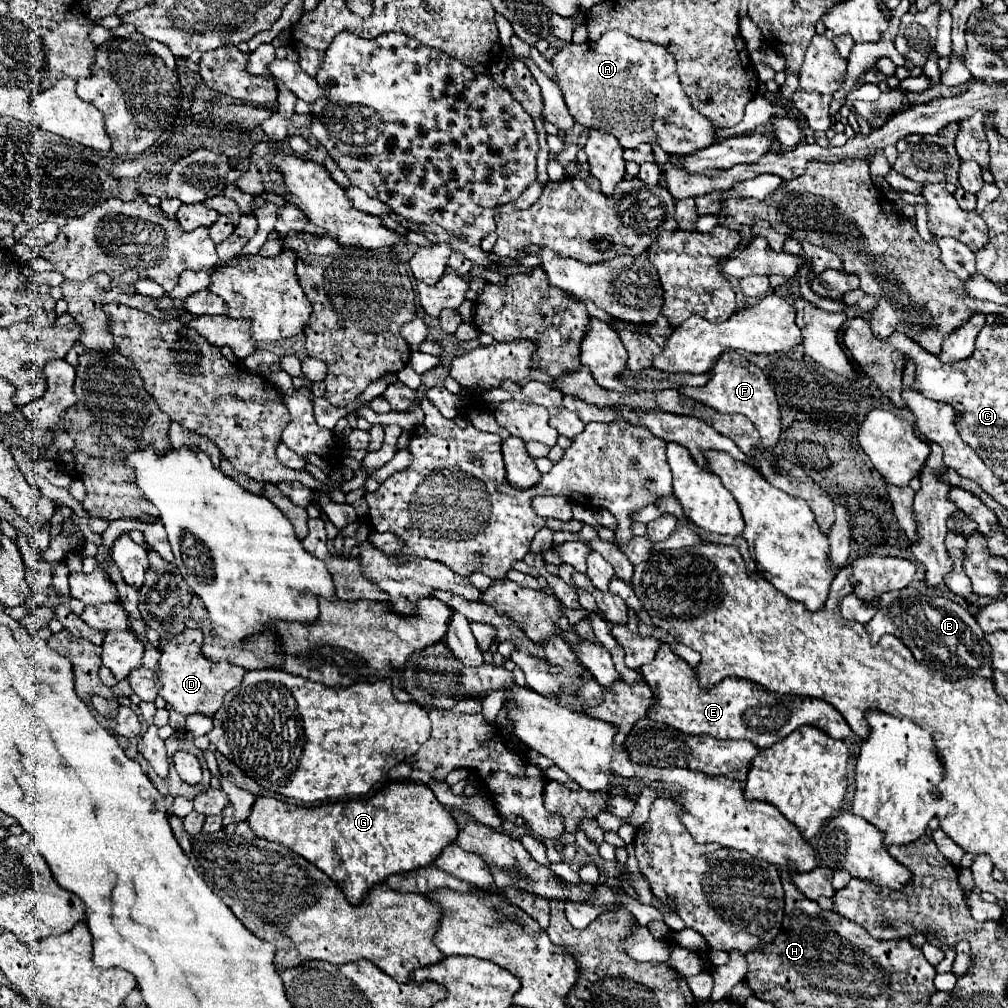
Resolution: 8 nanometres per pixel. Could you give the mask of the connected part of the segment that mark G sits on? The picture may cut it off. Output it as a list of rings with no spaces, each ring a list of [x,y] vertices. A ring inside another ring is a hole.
[[[394,781],[390,783],[390,787],[382,789],[370,799],[330,801],[316,807],[284,803],[274,797],[258,797],[252,805],[248,823],[256,837],[280,843],[304,857],[306,861],[314,863],[338,885],[338,889],[352,905],[358,905],[362,901],[362,895],[366,895],[372,885],[382,883],[382,879],[386,879],[388,875],[430,865],[436,855],[440,855],[440,851],[454,841],[454,835],[458,835],[458,823],[436,799],[432,789],[424,783],[414,781]]]

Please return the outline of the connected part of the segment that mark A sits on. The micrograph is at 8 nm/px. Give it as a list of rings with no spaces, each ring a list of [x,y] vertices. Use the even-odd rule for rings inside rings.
[[[606,31],[598,41],[590,43],[570,43],[560,53],[554,55],[552,67],[556,71],[558,85],[566,99],[570,115],[588,129],[598,129],[614,135],[622,147],[638,147],[640,143],[658,143],[670,155],[690,155],[704,147],[720,141],[716,137],[718,127],[714,127],[704,115],[700,115],[692,105],[688,95],[678,83],[674,57],[660,45],[638,41],[624,31]]]

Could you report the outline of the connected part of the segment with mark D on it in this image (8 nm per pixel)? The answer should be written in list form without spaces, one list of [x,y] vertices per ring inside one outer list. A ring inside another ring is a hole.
[[[190,629],[182,631],[174,637],[160,639],[160,665],[158,665],[158,673],[156,673],[156,681],[162,685],[160,697],[164,697],[166,703],[182,715],[202,713],[202,715],[212,717],[220,709],[224,695],[242,683],[242,677],[246,671],[228,661],[212,663],[212,661],[204,659],[200,653],[198,637],[196,637],[196,641],[190,641],[190,639],[192,639]]]

